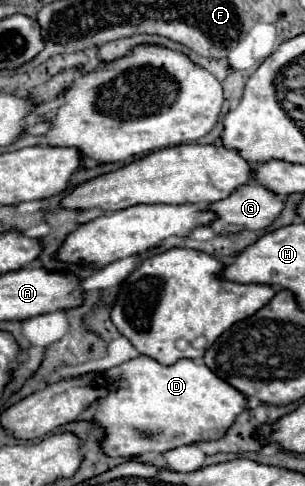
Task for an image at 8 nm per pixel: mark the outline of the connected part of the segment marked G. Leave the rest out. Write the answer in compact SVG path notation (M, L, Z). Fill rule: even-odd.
M243 184L235 188L225 200L209 204L215 220L209 228L215 232L239 232L239 230L261 230L267 228L281 212L283 200L259 184Z

